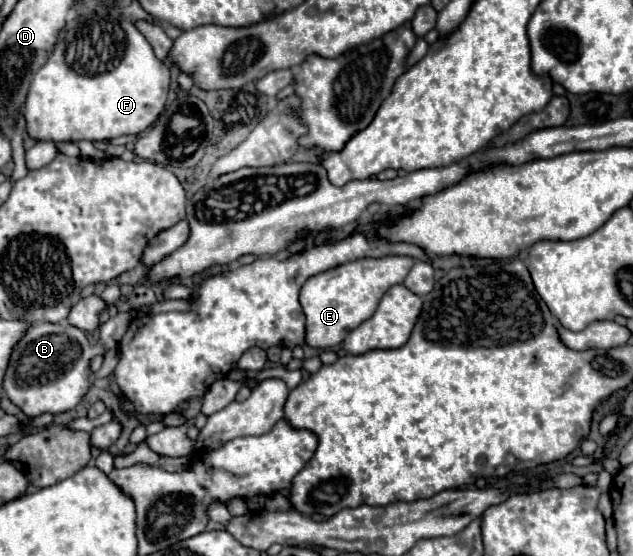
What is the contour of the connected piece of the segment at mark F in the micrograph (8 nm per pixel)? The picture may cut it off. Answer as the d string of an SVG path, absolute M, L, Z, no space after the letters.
M106 16L104 20L76 22L54 46L48 62L36 72L24 104L26 130L34 140L78 142L114 140L124 134L144 132L166 106L170 88L170 66L154 56L146 36L126 16Z

